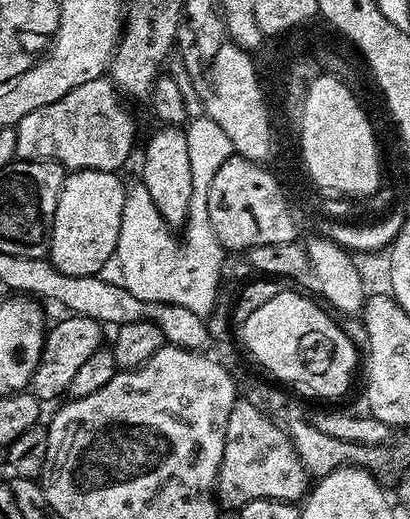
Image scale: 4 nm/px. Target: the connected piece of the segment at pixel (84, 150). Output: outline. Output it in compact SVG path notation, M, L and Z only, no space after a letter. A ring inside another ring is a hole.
M105 76L75 86L63 98L31 110L16 124L16 159L56 160L67 170L121 170L137 140L137 124L124 102L117 85Z

